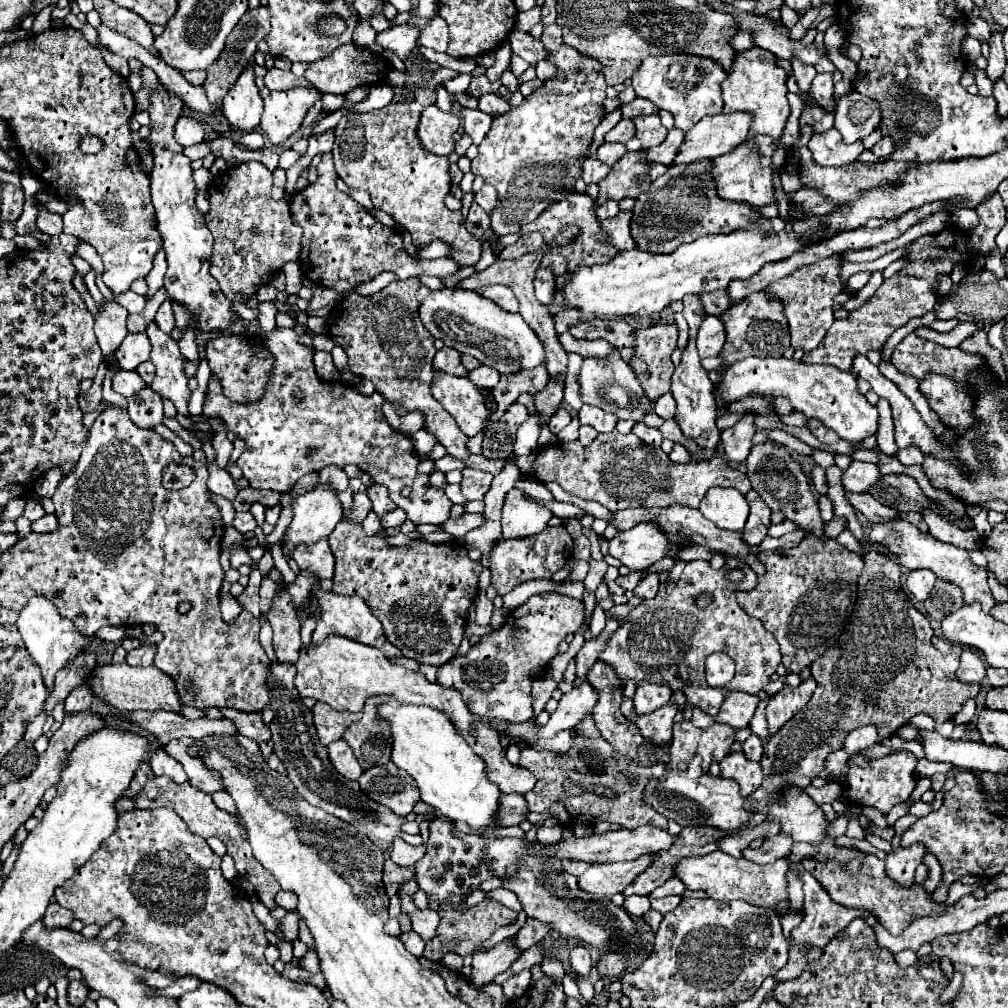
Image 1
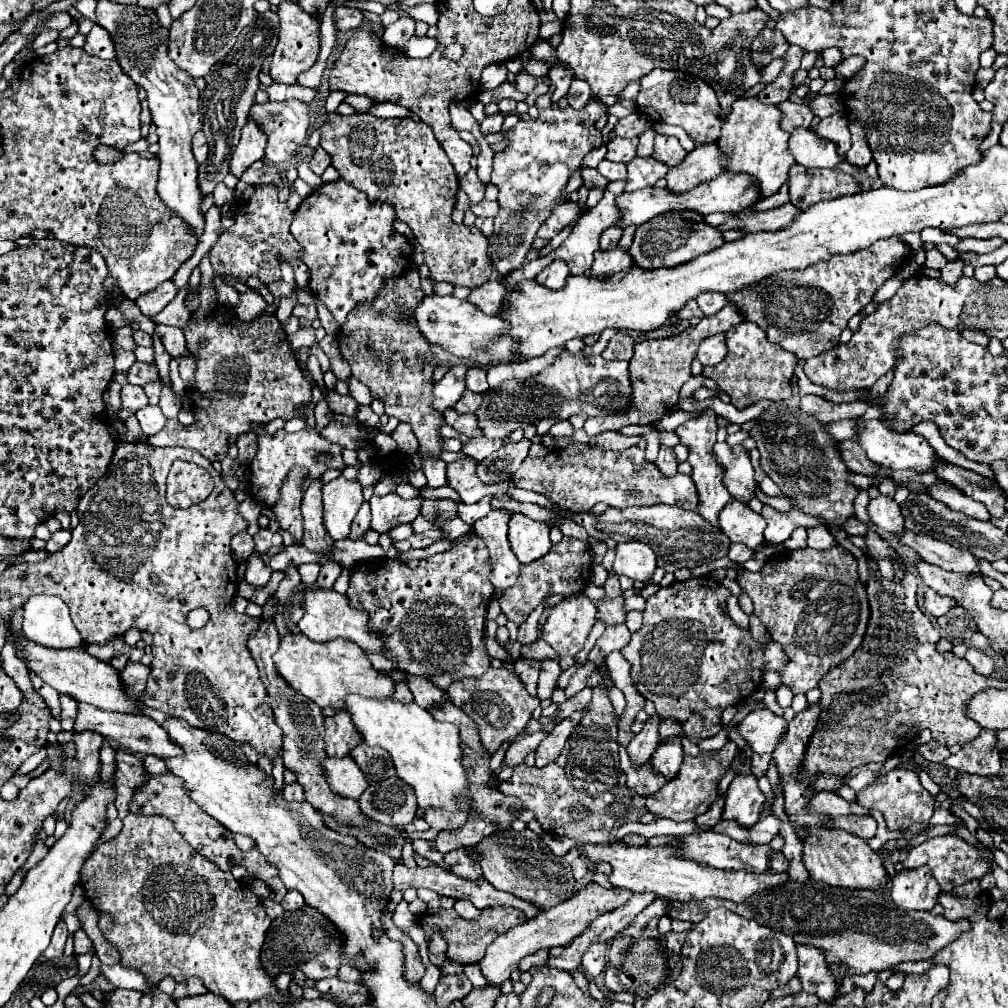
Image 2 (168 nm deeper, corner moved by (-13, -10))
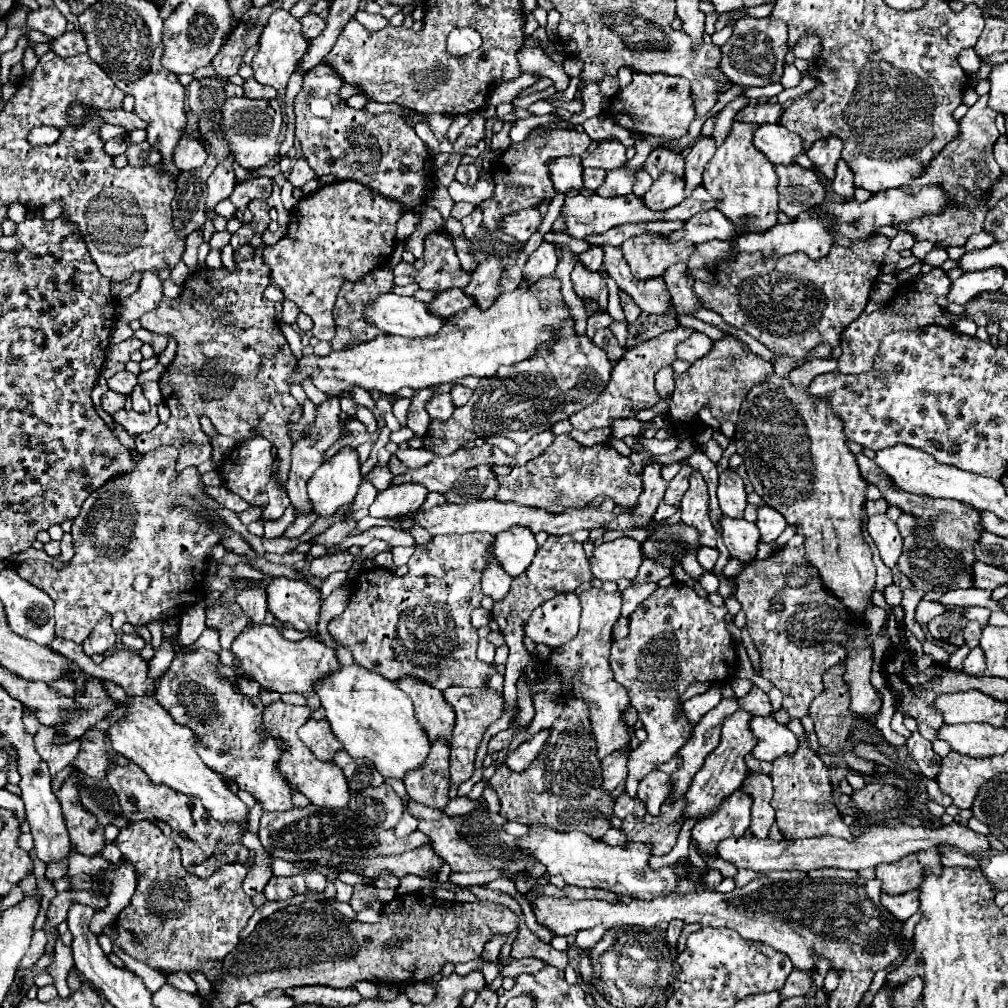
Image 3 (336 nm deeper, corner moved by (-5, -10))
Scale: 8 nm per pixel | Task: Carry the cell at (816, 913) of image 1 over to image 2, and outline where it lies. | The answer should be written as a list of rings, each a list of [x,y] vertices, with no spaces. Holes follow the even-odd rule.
[[[799,948],[797,978],[801,980],[805,992],[817,994],[825,1002],[837,996],[837,988],[843,982],[829,972],[827,964],[823,962],[823,954],[819,954],[815,948]]]

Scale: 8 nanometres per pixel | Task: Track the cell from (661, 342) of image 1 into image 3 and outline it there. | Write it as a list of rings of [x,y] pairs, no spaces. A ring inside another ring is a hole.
[[[677,326],[671,332],[665,332],[665,334],[657,336],[657,338],[651,338],[647,342],[641,342],[641,344],[633,346],[633,348],[627,348],[625,356],[613,366],[613,374],[611,374],[611,380],[607,384],[607,390],[599,396],[599,400],[593,406],[587,406],[585,410],[573,414],[569,418],[569,422],[577,430],[589,432],[589,430],[595,430],[595,428],[611,426],[619,418],[635,418],[637,412],[655,406],[661,400],[661,396],[659,396],[659,392],[655,388],[655,374],[661,368],[671,366],[677,360],[679,342],[687,340],[693,332],[695,332],[693,328]]]

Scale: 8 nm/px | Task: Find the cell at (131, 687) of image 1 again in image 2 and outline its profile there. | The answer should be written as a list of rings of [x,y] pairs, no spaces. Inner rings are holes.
[[[7,630],[5,640],[11,642],[17,652],[23,652],[27,668],[31,672],[35,672],[45,684],[53,686],[59,694],[69,694],[77,702],[87,702],[87,704],[99,706],[103,710],[117,710],[117,712],[127,712],[127,714],[137,712],[135,700],[131,700],[127,696],[127,692],[123,690],[123,686],[119,682],[119,672],[115,668],[111,668],[109,664],[89,656],[85,652],[85,648],[53,650],[53,648],[47,648],[47,646],[27,640],[23,634],[13,634],[11,630]]]

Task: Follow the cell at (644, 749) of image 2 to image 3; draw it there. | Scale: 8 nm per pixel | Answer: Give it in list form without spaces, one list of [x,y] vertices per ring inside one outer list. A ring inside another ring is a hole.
[[[629,746],[619,748],[615,754],[609,754],[607,758],[601,760],[603,766],[603,788],[605,790],[615,790],[625,778],[627,778],[627,758],[631,754]]]

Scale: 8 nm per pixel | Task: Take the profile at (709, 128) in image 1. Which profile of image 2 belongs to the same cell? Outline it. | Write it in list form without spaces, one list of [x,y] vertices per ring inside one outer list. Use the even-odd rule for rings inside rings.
[[[717,144],[697,146],[693,152],[687,154],[685,162],[669,168],[665,176],[667,190],[675,194],[685,194],[695,186],[719,176],[723,172],[723,162],[727,160],[721,158],[721,150],[717,148]]]

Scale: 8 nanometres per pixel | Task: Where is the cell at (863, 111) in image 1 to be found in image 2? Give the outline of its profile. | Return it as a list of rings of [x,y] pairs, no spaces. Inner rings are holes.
[[[849,122],[849,130],[851,130],[853,146],[845,158],[849,164],[865,168],[871,162],[871,150],[867,150],[867,138],[863,132],[863,124],[861,122]]]

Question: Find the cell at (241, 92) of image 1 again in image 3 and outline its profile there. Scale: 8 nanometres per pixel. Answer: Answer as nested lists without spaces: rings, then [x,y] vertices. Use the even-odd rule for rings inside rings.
[[[229,154],[223,162],[217,164],[215,172],[207,180],[207,208],[215,208],[219,200],[225,200],[231,196],[235,186],[235,172],[233,172],[235,156]]]

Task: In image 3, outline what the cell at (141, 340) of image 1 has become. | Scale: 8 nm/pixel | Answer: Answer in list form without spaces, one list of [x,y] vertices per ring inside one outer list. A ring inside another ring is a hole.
[[[123,370],[123,372],[117,372],[113,378],[109,378],[109,388],[111,390],[115,390],[115,392],[121,392],[121,394],[131,394],[131,390],[135,388],[135,384],[137,384],[137,376],[133,374],[133,372],[127,372],[127,370]]]

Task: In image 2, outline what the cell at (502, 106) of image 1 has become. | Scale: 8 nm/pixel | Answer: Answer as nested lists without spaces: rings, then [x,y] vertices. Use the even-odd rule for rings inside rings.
[[[491,114],[491,116],[487,116],[481,124],[479,124],[479,128],[481,128],[481,132],[483,134],[489,134],[489,132],[499,132],[501,130],[501,126],[503,126],[503,116],[501,114]]]

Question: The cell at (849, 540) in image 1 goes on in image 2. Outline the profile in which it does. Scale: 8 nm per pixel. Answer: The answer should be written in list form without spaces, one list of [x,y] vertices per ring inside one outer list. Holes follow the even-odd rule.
[[[824,525],[807,529],[807,546],[816,550],[826,550],[837,545],[832,533]]]

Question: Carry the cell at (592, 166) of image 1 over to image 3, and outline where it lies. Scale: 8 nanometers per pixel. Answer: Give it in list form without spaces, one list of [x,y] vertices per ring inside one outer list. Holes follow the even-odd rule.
[[[567,156],[557,158],[549,164],[551,180],[557,192],[567,194],[569,190],[581,190],[583,188],[583,164],[579,156]]]

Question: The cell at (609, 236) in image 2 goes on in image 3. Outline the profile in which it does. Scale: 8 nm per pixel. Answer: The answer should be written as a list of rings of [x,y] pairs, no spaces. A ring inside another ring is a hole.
[[[593,244],[589,246],[589,250],[585,250],[583,254],[579,254],[579,260],[589,268],[589,270],[599,270],[603,264],[603,248]]]

